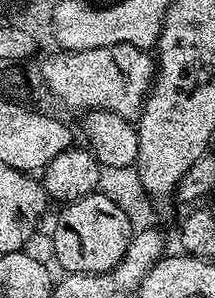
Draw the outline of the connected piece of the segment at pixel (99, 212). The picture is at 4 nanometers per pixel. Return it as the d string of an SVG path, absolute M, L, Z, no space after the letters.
M100 191L85 195L76 201L68 201L62 206L59 218L55 221L55 230L51 233L51 249L55 252L55 261L67 273L104 273L123 261L125 251L132 239L129 218L121 207Z

